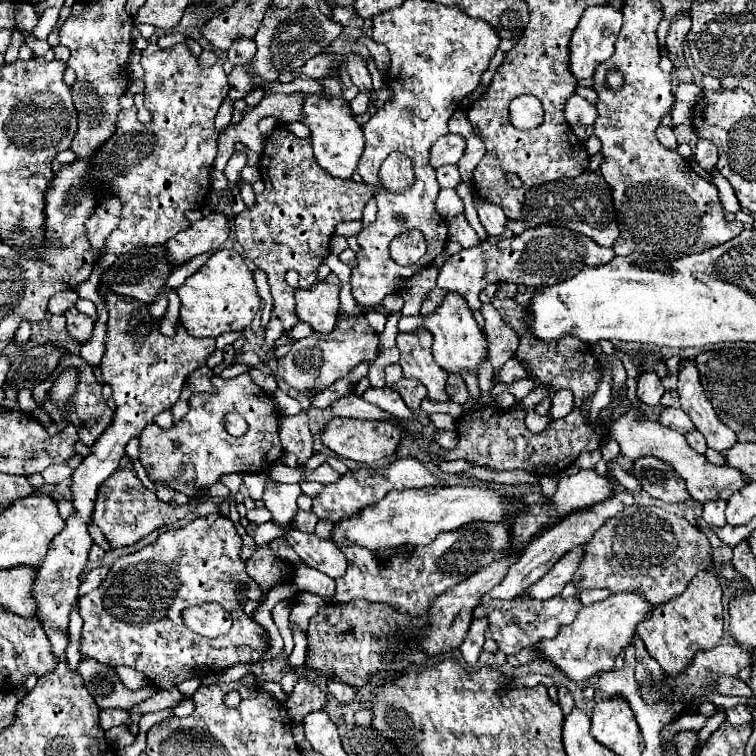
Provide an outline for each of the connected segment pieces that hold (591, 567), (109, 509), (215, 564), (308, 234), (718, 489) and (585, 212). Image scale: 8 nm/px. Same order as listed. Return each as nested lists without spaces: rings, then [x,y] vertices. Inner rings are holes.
[[[633,504],[607,520],[595,532],[591,542],[587,542],[585,556],[572,581],[576,584],[581,579],[577,584],[579,592],[589,588],[607,588],[613,594],[641,594],[655,610],[685,592],[693,576],[701,570],[709,570],[711,562],[711,544],[697,526],[663,508]]]
[[[117,470],[99,488],[95,510],[93,510],[93,524],[101,528],[111,548],[121,548],[139,542],[143,536],[151,534],[161,526],[171,526],[175,522],[181,522],[195,508],[195,504],[197,500],[191,500],[187,506],[171,508],[169,504],[159,502],[153,492],[143,488],[135,470]]]
[[[209,514],[203,518],[197,518],[189,522],[183,528],[163,532],[157,542],[141,548],[139,552],[121,556],[111,566],[107,578],[97,590],[91,590],[89,594],[79,598],[79,614],[83,618],[83,630],[81,630],[81,656],[95,658],[97,662],[103,662],[107,666],[131,666],[139,672],[143,672],[157,688],[171,690],[173,686],[181,684],[183,680],[191,676],[205,676],[211,672],[221,672],[231,668],[239,662],[251,662],[261,660],[261,656],[267,652],[265,642],[265,628],[257,626],[255,620],[251,620],[241,604],[239,604],[239,586],[247,586],[247,598],[259,600],[261,590],[259,586],[247,576],[245,562],[239,558],[241,552],[241,536],[237,534],[233,522],[223,514]],[[205,602],[219,602],[233,618],[231,632],[227,636],[205,640],[203,636],[195,636],[185,624],[181,612],[189,606],[197,606]]]
[[[279,124],[271,136],[265,140],[265,152],[259,162],[259,172],[265,182],[265,190],[255,196],[253,208],[243,210],[241,214],[235,216],[235,234],[239,244],[243,246],[247,258],[267,274],[269,286],[271,286],[271,296],[273,296],[273,314],[271,320],[265,328],[265,348],[273,348],[275,340],[281,338],[289,328],[297,324],[295,316],[295,288],[291,288],[285,282],[285,274],[289,270],[295,270],[299,274],[299,288],[311,288],[313,284],[319,282],[317,268],[323,264],[323,260],[329,256],[329,240],[335,232],[335,226],[339,222],[347,220],[359,220],[363,214],[365,204],[373,198],[373,186],[369,184],[359,184],[353,180],[339,180],[329,176],[313,158],[313,148],[309,138],[297,138],[287,130],[287,126]]]
[[[631,408],[619,420],[611,420],[609,436],[613,436],[619,442],[621,454],[631,458],[631,460],[637,460],[641,456],[655,456],[655,458],[663,460],[665,464],[671,464],[675,468],[675,472],[685,480],[691,498],[701,502],[701,504],[705,504],[709,500],[717,500],[717,496],[723,498],[723,500],[729,500],[733,492],[737,492],[739,488],[745,486],[745,482],[741,478],[741,472],[737,468],[731,468],[727,464],[723,464],[723,466],[709,464],[705,456],[701,456],[693,448],[689,448],[685,436],[681,436],[679,432],[675,432],[671,428],[665,428],[657,422],[651,422],[647,418],[637,420],[637,410],[635,408]]]
[[[583,172],[577,178],[567,178],[559,182],[547,182],[543,186],[535,186],[525,194],[525,220],[511,220],[509,230],[513,234],[521,234],[527,228],[535,228],[541,224],[563,226],[573,232],[585,234],[587,238],[595,240],[603,246],[613,246],[619,236],[615,208],[611,200],[611,188],[597,172]]]

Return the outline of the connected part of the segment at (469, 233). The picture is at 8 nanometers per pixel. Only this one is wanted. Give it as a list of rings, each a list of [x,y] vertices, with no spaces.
[[[465,212],[457,214],[455,218],[449,220],[449,240],[451,242],[459,242],[463,248],[473,248],[479,246],[479,236],[477,232],[471,228],[471,224],[465,218]]]

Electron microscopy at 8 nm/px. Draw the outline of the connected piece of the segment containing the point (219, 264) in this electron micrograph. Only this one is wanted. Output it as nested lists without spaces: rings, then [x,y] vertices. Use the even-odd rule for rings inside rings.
[[[233,248],[217,250],[199,272],[189,276],[185,284],[177,288],[177,294],[181,300],[179,324],[183,324],[187,334],[193,338],[217,338],[223,332],[245,330],[261,306],[253,274],[241,254]]]

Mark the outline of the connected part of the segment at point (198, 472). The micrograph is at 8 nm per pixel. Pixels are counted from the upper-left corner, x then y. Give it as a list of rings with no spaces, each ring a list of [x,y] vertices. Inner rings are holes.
[[[249,372],[229,382],[221,380],[217,384],[217,394],[193,394],[189,412],[185,418],[177,420],[173,428],[161,430],[157,424],[149,424],[139,436],[139,462],[151,480],[189,498],[203,500],[209,486],[217,484],[221,476],[233,472],[267,472],[285,454],[279,440],[281,414],[273,404],[271,396],[253,382]],[[227,412],[239,412],[247,420],[249,430],[245,436],[235,438],[227,434],[223,426]]]

